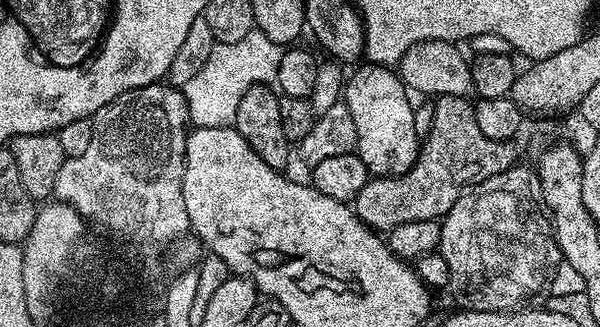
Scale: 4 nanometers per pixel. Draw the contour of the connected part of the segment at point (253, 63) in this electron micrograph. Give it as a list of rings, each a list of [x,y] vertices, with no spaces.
[[[253,29],[234,44],[218,44],[206,59],[206,65],[182,87],[188,121],[193,127],[222,128],[236,120],[238,103],[251,86],[266,86],[276,81],[281,43],[269,42],[261,30]]]

